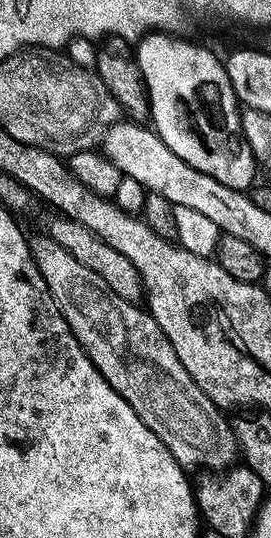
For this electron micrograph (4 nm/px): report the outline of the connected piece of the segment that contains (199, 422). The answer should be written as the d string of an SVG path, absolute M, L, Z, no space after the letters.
M32 235L29 243L33 262L37 262L37 270L41 270L41 278L45 278L45 286L49 286L49 294L53 294L57 310L61 310L65 322L69 322L69 330L73 330L79 345L87 351L93 366L97 366L105 382L109 382L109 386L113 386L113 390L117 390L117 394L121 394L121 398L125 398L125 402L133 406L137 418L141 418L141 422L145 422L145 426L149 426L149 430L153 430L153 434L161 438L177 463L184 470L203 468L199 470L206 470L211 474L219 474L232 467L239 456L239 443L235 431L231 429L231 420L223 417L226 416L224 409L217 407L203 393L201 386L197 386L189 370L181 366L181 358L177 358L169 338L165 338L151 313L139 304L130 304L125 302L125 298L113 294L113 290L109 290L109 286L105 286L105 282L101 282L101 278L97 278L97 274L93 274L89 266L81 266L81 262L77 262L77 258L69 254L69 250L57 246L57 242L53 242L50 236Z

